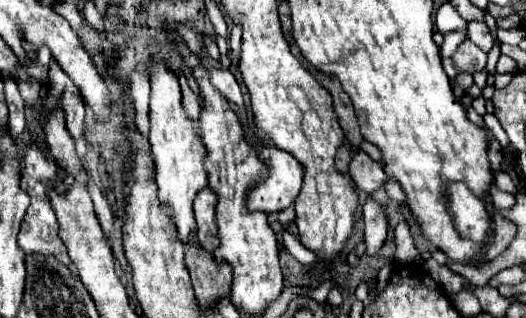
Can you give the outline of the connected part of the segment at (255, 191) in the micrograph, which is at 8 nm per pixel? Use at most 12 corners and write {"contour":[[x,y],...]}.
{"contour":[[258,148],[268,178],[248,194],[248,208],[280,212],[302,186],[302,166],[278,148]]}

